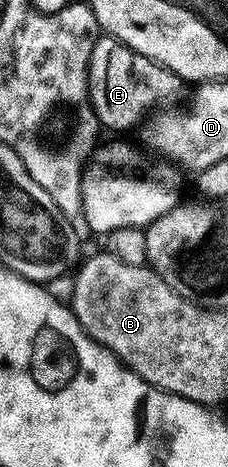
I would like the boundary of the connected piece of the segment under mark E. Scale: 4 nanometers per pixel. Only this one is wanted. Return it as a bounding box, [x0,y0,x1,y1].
[90,34,180,131]

